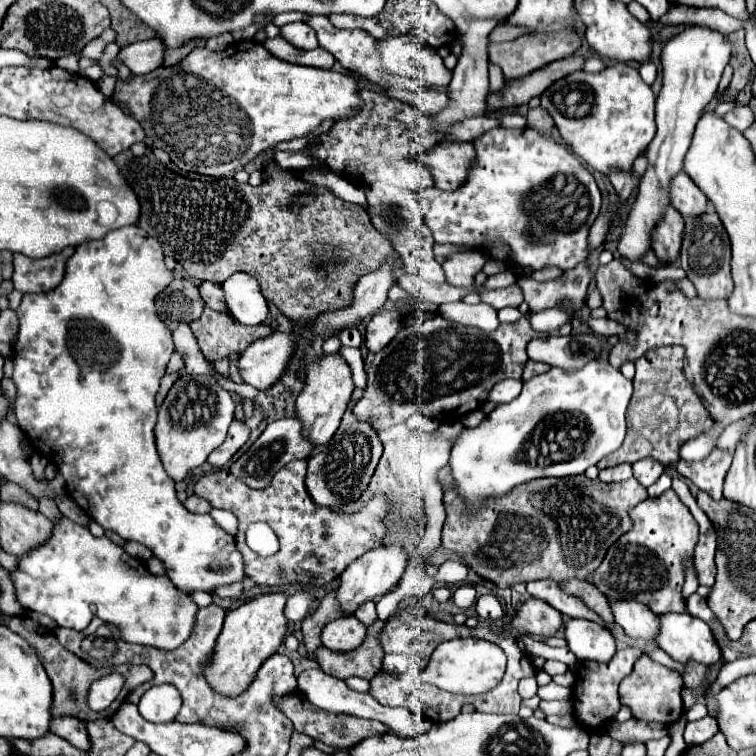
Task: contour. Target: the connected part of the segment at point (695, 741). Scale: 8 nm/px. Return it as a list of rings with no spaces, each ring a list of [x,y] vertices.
[[[704,717],[698,721],[688,721],[686,729],[684,729],[684,741],[688,747],[692,745],[700,745],[704,741],[708,741],[710,737],[714,737],[718,733],[718,723],[712,717]]]

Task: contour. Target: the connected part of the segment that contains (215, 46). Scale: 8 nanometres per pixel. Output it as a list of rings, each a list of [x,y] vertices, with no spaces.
[[[224,33],[224,35],[210,37],[210,39],[206,41],[206,47],[208,47],[210,51],[224,51],[230,43],[232,43],[232,35],[230,35],[230,33]]]

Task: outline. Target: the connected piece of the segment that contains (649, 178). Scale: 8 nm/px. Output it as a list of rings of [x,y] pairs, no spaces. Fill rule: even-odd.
[[[686,25],[686,29],[682,29],[680,33],[676,33],[672,37],[672,41],[666,43],[664,51],[662,51],[662,67],[664,67],[664,81],[662,81],[662,91],[658,95],[656,101],[656,137],[652,139],[652,143],[648,145],[648,151],[644,153],[644,157],[648,159],[648,167],[640,179],[638,185],[638,193],[632,201],[632,207],[628,211],[628,219],[622,227],[622,235],[618,241],[618,253],[628,259],[628,261],[642,261],[644,255],[652,249],[652,229],[656,229],[656,225],[662,221],[666,207],[670,205],[670,181],[676,177],[676,173],[682,171],[682,161],[684,155],[688,153],[692,135],[694,135],[694,127],[698,123],[698,119],[704,113],[704,107],[714,99],[716,91],[718,91],[718,83],[722,77],[724,67],[730,61],[730,53],[732,53],[732,45],[726,33],[720,33],[718,29],[706,27],[706,25]]]

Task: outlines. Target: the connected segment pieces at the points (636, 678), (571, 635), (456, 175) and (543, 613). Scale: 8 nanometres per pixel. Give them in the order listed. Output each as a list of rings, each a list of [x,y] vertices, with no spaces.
[[[642,655],[640,661],[636,661],[634,671],[620,683],[620,703],[628,705],[632,709],[632,715],[638,719],[656,721],[670,727],[682,715],[682,697],[680,697],[682,687],[684,681],[680,679],[678,673],[672,673],[664,665],[652,661],[648,655]]]
[[[570,619],[566,621],[566,641],[570,651],[578,661],[598,661],[606,663],[616,653],[616,643],[612,633],[588,619]]]
[[[456,143],[456,145],[438,145],[422,161],[430,173],[434,175],[436,187],[444,191],[454,191],[464,185],[468,177],[468,169],[476,159],[476,149],[472,143]]]
[[[528,599],[520,611],[516,613],[510,627],[504,633],[518,637],[518,635],[540,635],[540,637],[554,637],[562,627],[562,615],[552,609],[548,603],[540,599]]]

